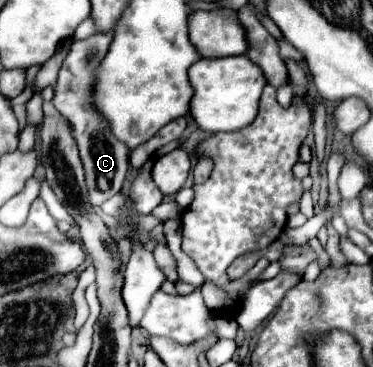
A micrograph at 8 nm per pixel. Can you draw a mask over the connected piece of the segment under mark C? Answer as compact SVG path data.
M97 32L85 40L75 40L71 50L59 70L59 78L55 84L55 108L69 120L73 126L73 138L77 140L79 154L85 166L85 180L89 188L89 204L101 206L105 200L115 196L125 182L125 174L129 168L129 150L117 138L113 138L107 122L93 110L91 106L91 86L95 82L95 70L101 64L103 56L109 50L113 32Z

